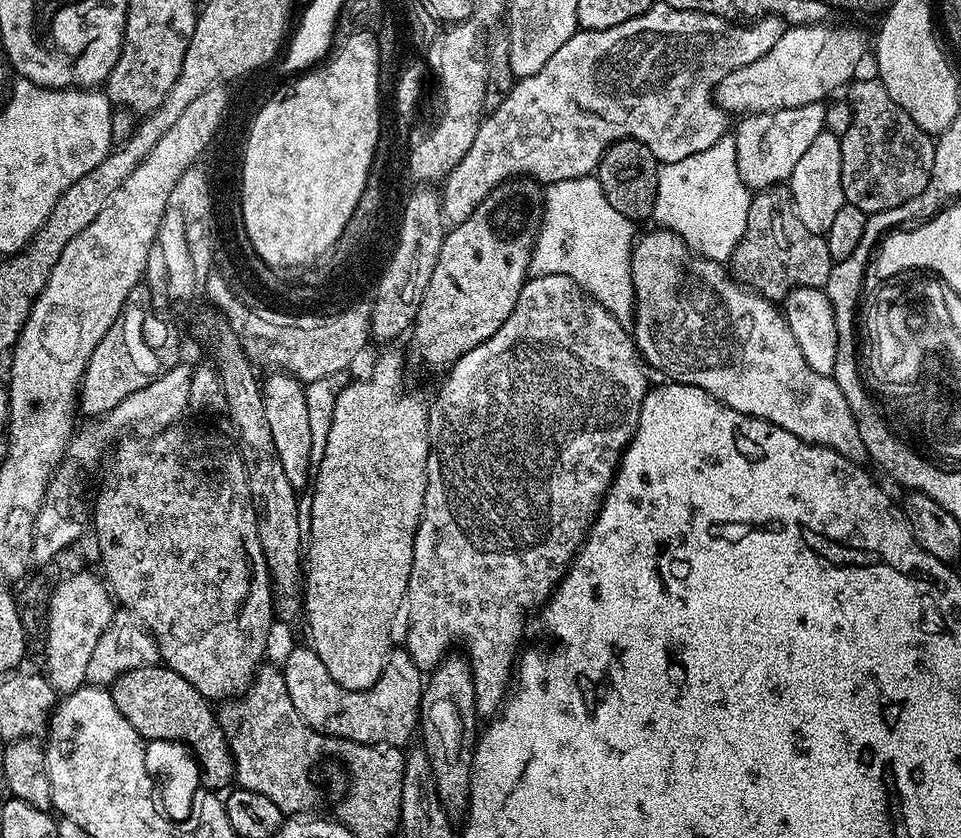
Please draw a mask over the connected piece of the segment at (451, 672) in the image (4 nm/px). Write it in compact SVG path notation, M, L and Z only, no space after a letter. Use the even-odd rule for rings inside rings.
M449 654L440 661L439 666L431 669L425 679L424 693L420 699L418 734L424 738L422 746L430 758L438 798L453 818L463 817L468 811L472 763L478 739L476 723L478 717L472 671L463 655Z

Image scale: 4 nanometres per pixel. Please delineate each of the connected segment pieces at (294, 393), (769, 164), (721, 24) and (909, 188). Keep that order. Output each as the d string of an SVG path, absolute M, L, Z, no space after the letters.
M276 370L271 374L273 376L263 377L262 380L266 418L272 437L274 437L274 446L278 449L278 459L282 461L282 467L284 467L290 486L294 486L297 490L304 490L304 487L305 489L309 487L310 477L314 472L310 418L307 417L306 394L304 393L305 385L291 372Z
M823 103L808 106L794 106L790 110L774 110L773 112L753 112L745 115L740 125L735 125L736 153L738 154L738 170L742 174L742 182L750 190L769 188L775 184L791 181L794 166L802 159L802 154L818 138L818 134L826 131L824 124L828 120L828 112Z
M656 2L645 13L638 14L637 17L630 18L629 21L624 21L620 25L610 26L609 29L577 30L568 42L563 43L551 55L542 70L529 77L517 79L515 86L506 98L506 102L502 102L502 106L498 106L498 110L488 112L481 120L474 143L470 145L470 150L466 150L466 158L462 158L462 162L458 162L458 166L454 166L454 170L448 175L443 186L442 207L445 221L452 226L466 222L466 218L470 218L470 214L474 214L478 202L482 202L482 198L486 198L486 194L490 194L490 190L494 190L499 184L505 184L506 181L517 176L530 176L533 180L540 181L544 186L554 182L562 182L566 178L591 176L600 164L604 151L619 140L637 140L650 146L650 150L655 154L660 164L682 162L682 158L690 158L690 154L710 150L710 146L714 146L714 142L718 142L730 132L730 124L728 128L729 113L725 112L714 99L718 82L722 82L722 78L726 78L731 72L744 66L750 66L752 62L758 62L758 58L762 58L778 42L778 38L782 38L785 27L784 21L778 16L762 16L751 22L737 22L705 12L674 10L662 2Z
M879 78L860 79L853 79L847 89L852 99L852 121L840 136L842 190L847 203L867 214L891 212L900 207L902 198L919 192L930 182L936 140L890 98Z

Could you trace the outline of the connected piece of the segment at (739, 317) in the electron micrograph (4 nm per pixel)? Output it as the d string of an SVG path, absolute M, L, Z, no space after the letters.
M655 231L645 236L643 233L632 246L636 311L630 331L643 363L649 369L657 368L664 375L661 377L669 381L698 386L742 414L782 426L782 430L790 430L790 434L808 444L829 448L842 454L842 458L863 465L868 460L866 442L862 442L862 434L858 434L858 422L854 422L846 394L842 394L832 376L810 370L783 311L765 296L745 288L724 264L699 256L678 234Z

